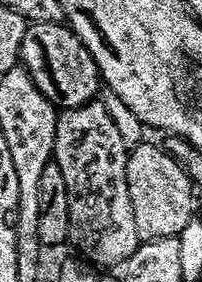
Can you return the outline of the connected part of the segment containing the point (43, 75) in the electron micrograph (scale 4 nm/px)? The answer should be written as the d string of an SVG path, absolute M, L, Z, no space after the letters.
M29 22L23 34L20 56L20 63L31 75L36 87L58 109L77 109L98 95L96 92L101 87L101 79L97 62L68 25L60 22Z

